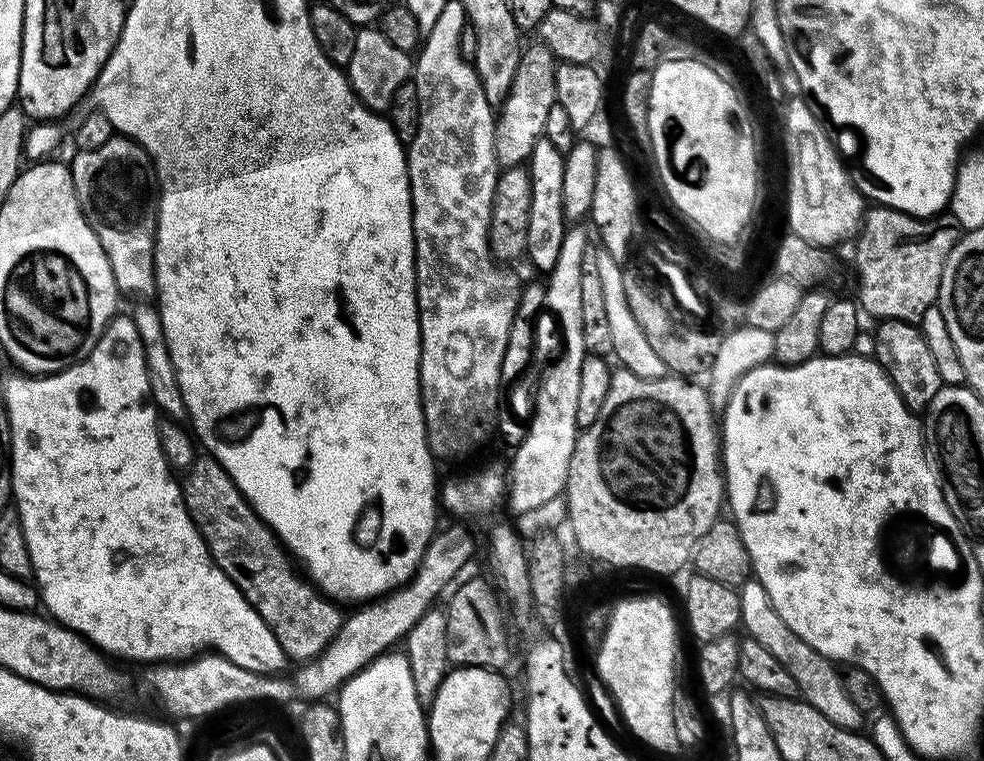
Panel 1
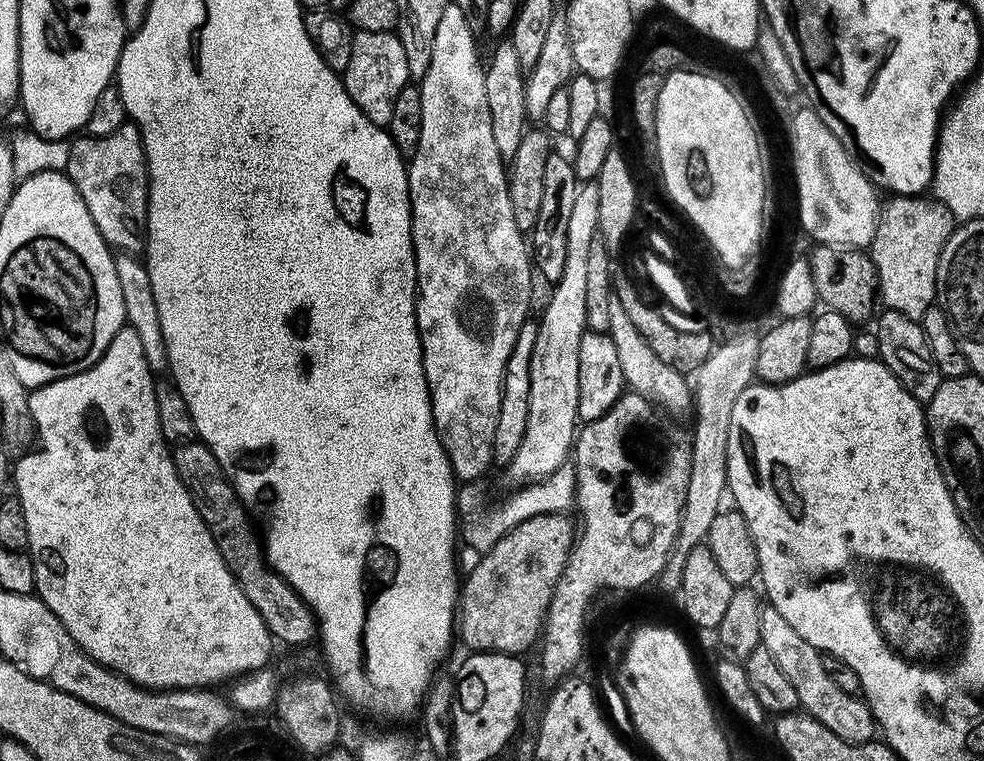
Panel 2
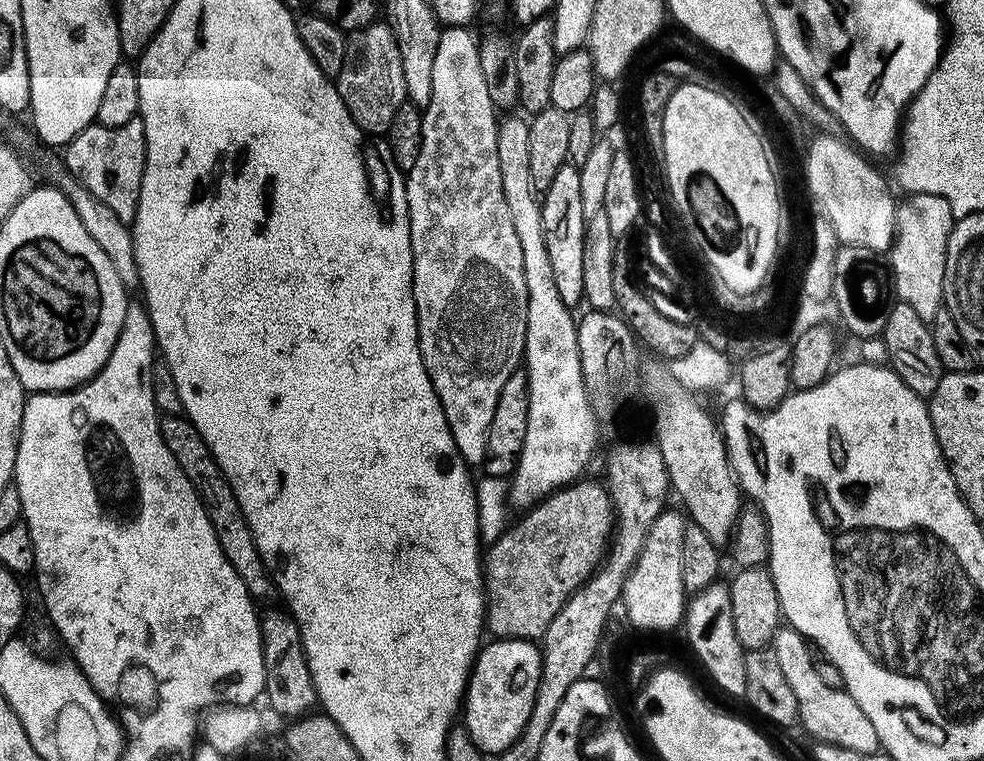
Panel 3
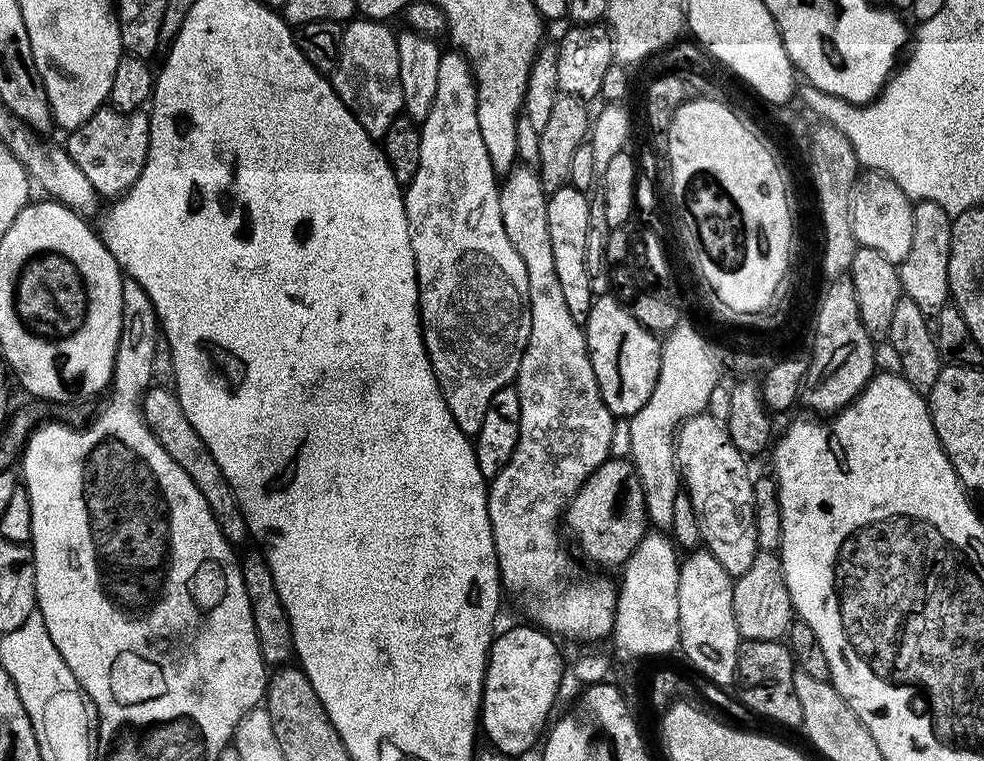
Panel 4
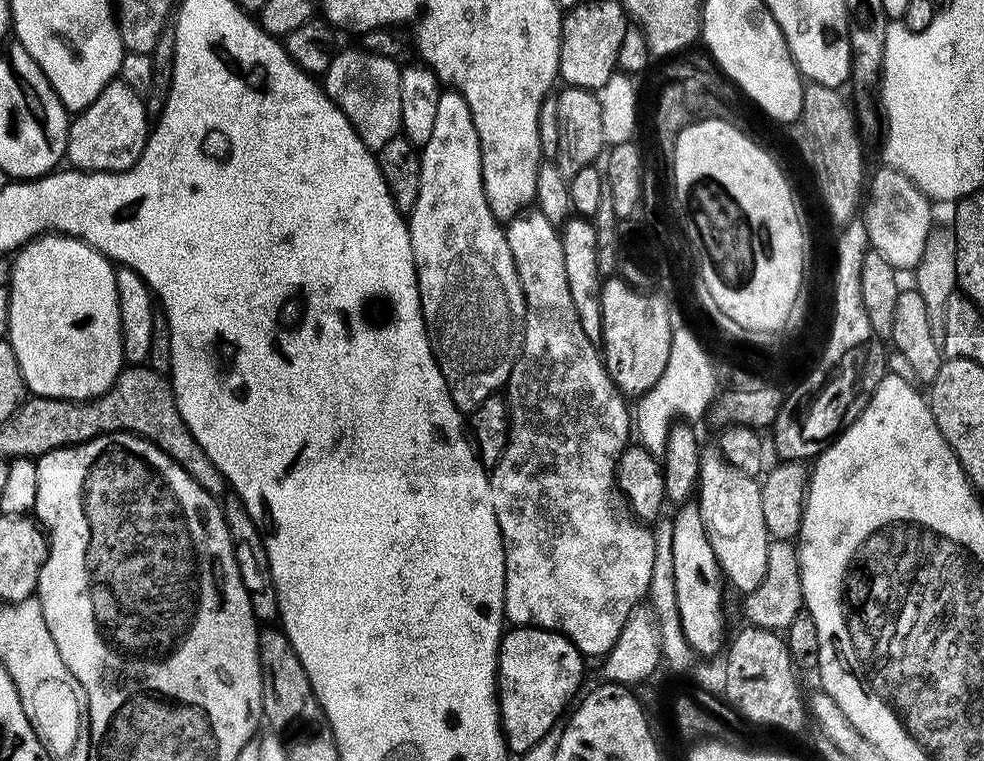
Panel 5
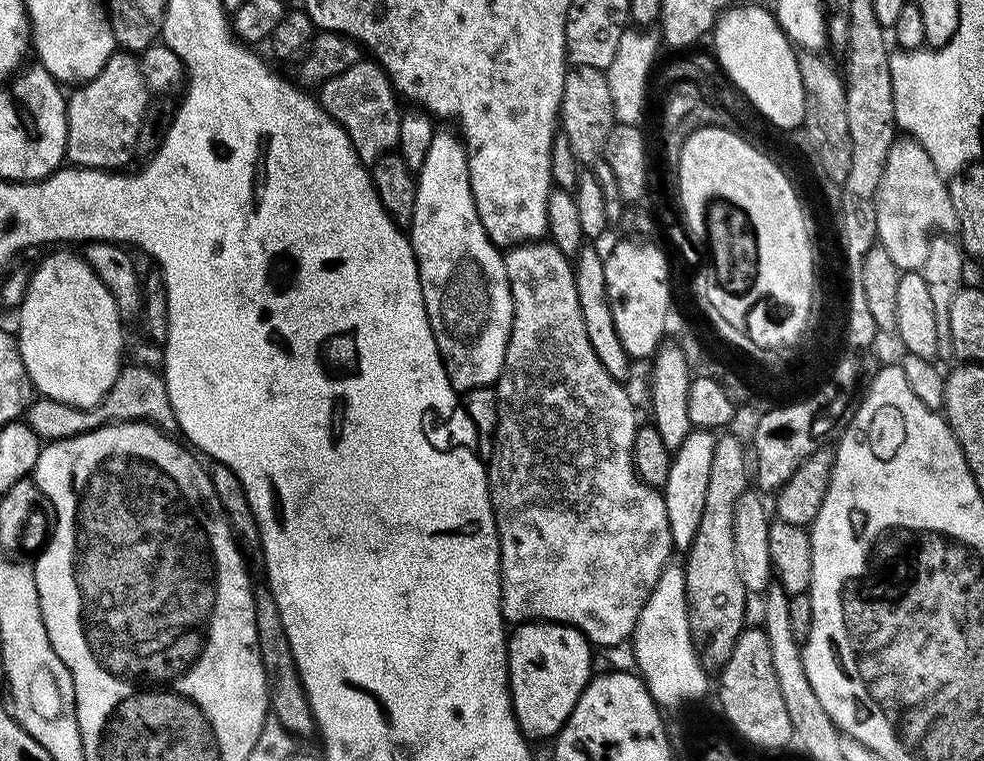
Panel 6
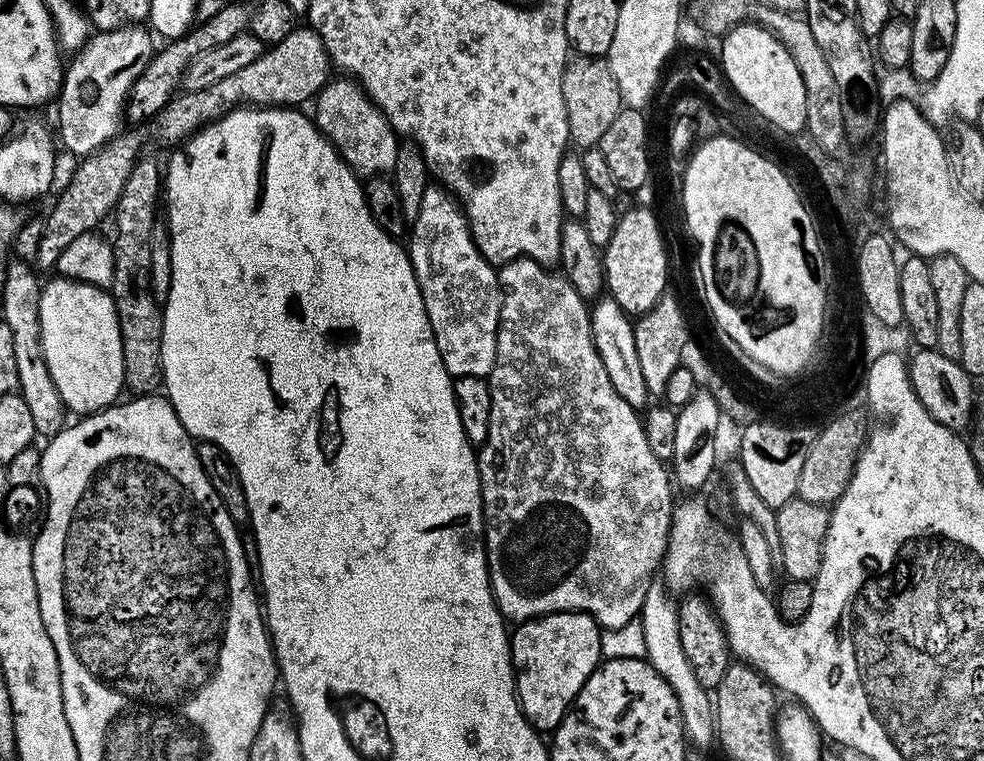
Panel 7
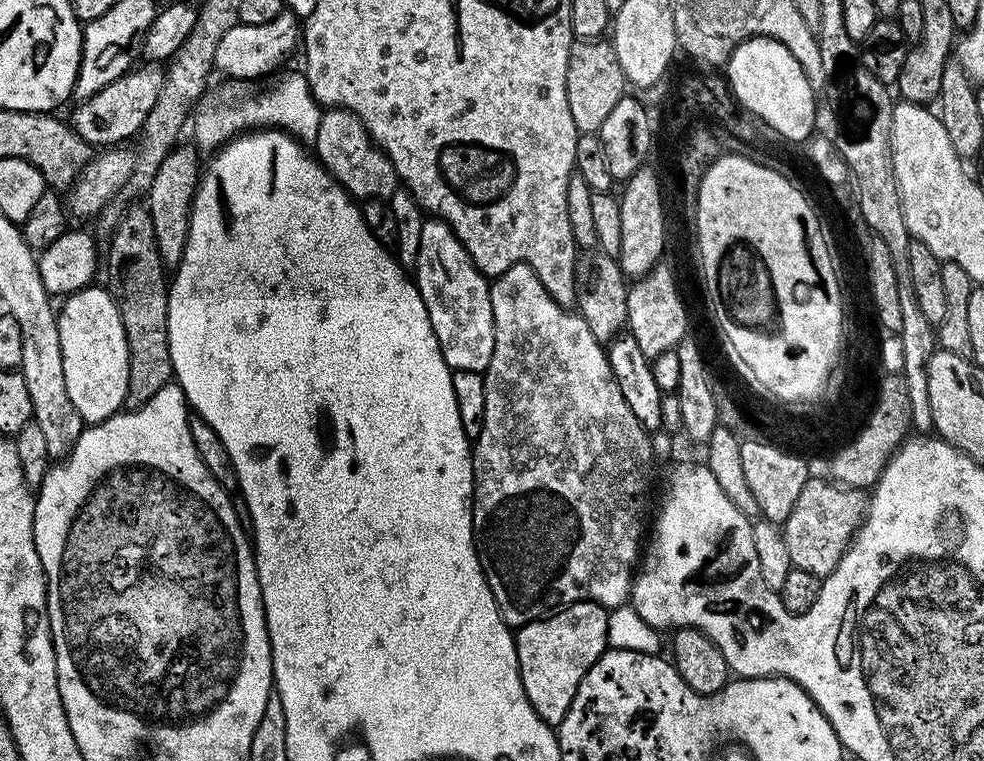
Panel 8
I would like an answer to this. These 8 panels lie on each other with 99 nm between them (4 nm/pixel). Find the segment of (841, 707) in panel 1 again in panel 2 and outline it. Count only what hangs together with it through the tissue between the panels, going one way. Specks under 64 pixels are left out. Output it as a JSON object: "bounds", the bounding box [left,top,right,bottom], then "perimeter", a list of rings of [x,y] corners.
{"bounds":[760,606,878,744],"perimeter":[[[771,606],[761,607],[760,610],[761,636],[760,643],[770,654],[774,654],[774,662],[786,674],[790,686],[794,686],[794,694],[798,694],[798,705],[808,715],[813,716],[826,730],[838,734],[851,744],[864,744],[877,735],[878,725],[876,717],[872,715],[872,709],[859,695],[846,693],[834,682],[830,668],[824,665],[825,657],[778,610]]]}

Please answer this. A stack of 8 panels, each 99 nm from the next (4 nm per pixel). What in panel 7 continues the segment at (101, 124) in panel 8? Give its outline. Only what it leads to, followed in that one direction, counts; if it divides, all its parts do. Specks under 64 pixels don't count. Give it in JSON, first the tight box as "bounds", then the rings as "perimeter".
{"bounds":[126,2,250,121],"perimeter":[[[230,2],[214,18],[197,23],[188,29],[184,35],[176,40],[165,43],[165,48],[155,53],[152,61],[142,70],[142,74],[134,82],[126,101],[126,116],[131,120],[151,121],[174,96],[177,95],[178,87],[181,85],[184,71],[186,71],[190,61],[201,52],[206,52],[210,48],[222,46],[224,42],[230,42],[236,36],[245,35],[250,28],[250,8],[249,5],[236,4]]]}

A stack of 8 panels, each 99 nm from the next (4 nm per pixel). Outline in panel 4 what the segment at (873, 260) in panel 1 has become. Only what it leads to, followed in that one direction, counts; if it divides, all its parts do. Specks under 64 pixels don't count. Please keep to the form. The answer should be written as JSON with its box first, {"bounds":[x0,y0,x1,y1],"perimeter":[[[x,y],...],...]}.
{"bounds":[898,200,953,318],"perimeter":[[[921,200],[912,209],[914,218],[914,238],[910,254],[898,265],[904,295],[909,296],[922,310],[922,314],[935,318],[950,302],[948,283],[950,282],[950,242],[952,241],[953,217],[948,215],[938,202]]]}

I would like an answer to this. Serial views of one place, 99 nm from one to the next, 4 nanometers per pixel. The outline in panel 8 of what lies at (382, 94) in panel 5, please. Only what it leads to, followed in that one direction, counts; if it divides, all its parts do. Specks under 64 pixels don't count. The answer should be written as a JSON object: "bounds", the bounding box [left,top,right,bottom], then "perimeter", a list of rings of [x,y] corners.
{"bounds":[314,108,398,201],"perimeter":[[[330,108],[321,115],[314,141],[314,155],[324,169],[357,201],[391,201],[398,187],[398,177],[384,149],[378,148],[366,126],[354,112],[345,108]]]}

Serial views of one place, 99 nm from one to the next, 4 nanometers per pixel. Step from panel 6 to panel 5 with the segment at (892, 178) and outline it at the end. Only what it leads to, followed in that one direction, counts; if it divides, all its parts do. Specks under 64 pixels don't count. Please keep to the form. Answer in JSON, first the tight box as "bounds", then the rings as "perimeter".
{"bounds":[866,167,933,270],"perimeter":[[[885,167],[884,176],[880,176],[872,185],[866,188],[866,204],[876,208],[879,204],[889,204],[888,228],[868,229],[868,243],[886,262],[890,262],[897,270],[915,269],[918,261],[922,258],[922,250],[926,246],[926,238],[932,232],[933,201],[923,192],[905,172],[899,168]]]}

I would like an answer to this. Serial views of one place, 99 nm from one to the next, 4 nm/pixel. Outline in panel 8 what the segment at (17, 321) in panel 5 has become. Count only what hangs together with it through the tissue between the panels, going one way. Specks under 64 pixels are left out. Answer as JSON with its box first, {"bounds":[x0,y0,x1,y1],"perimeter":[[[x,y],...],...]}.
{"bounds":[56,286,128,425],"perimeter":[[[89,286],[80,292],[74,292],[59,305],[56,321],[58,322],[58,342],[62,346],[62,370],[66,378],[66,394],[74,402],[74,410],[89,425],[101,424],[115,412],[125,407],[128,396],[128,348],[126,334],[118,306],[112,300],[107,287]]]}

